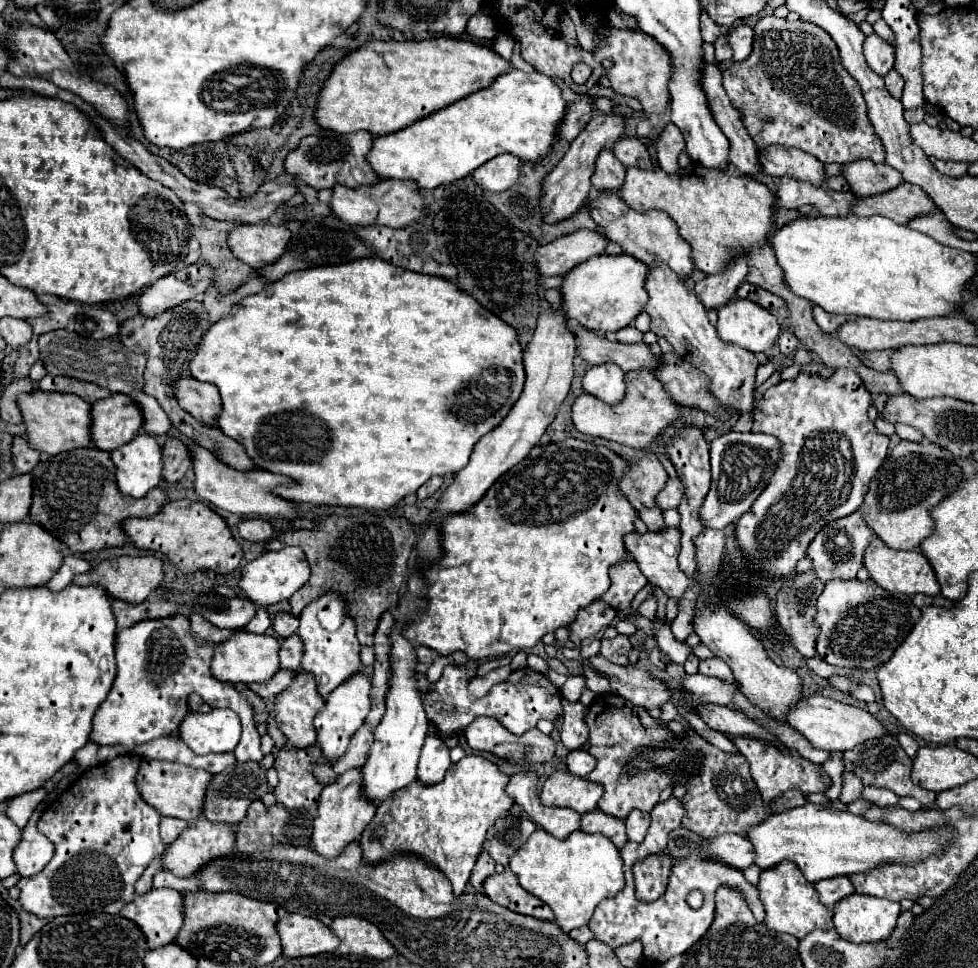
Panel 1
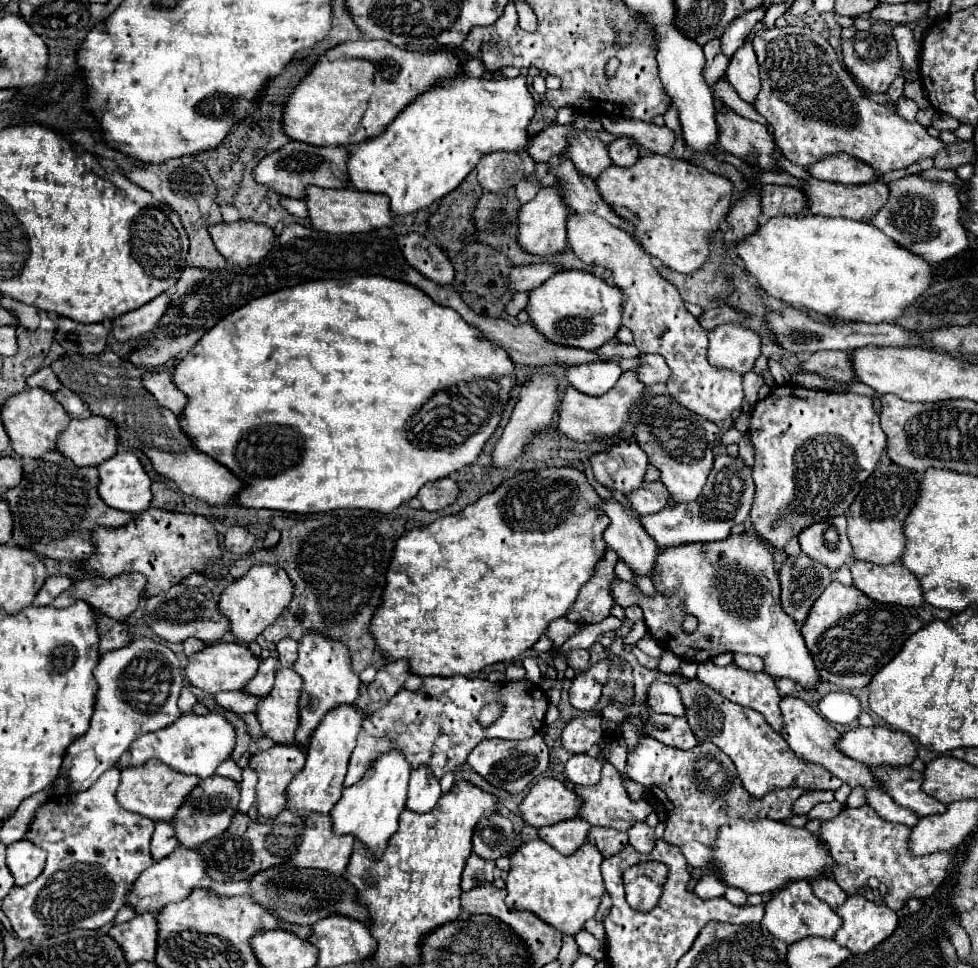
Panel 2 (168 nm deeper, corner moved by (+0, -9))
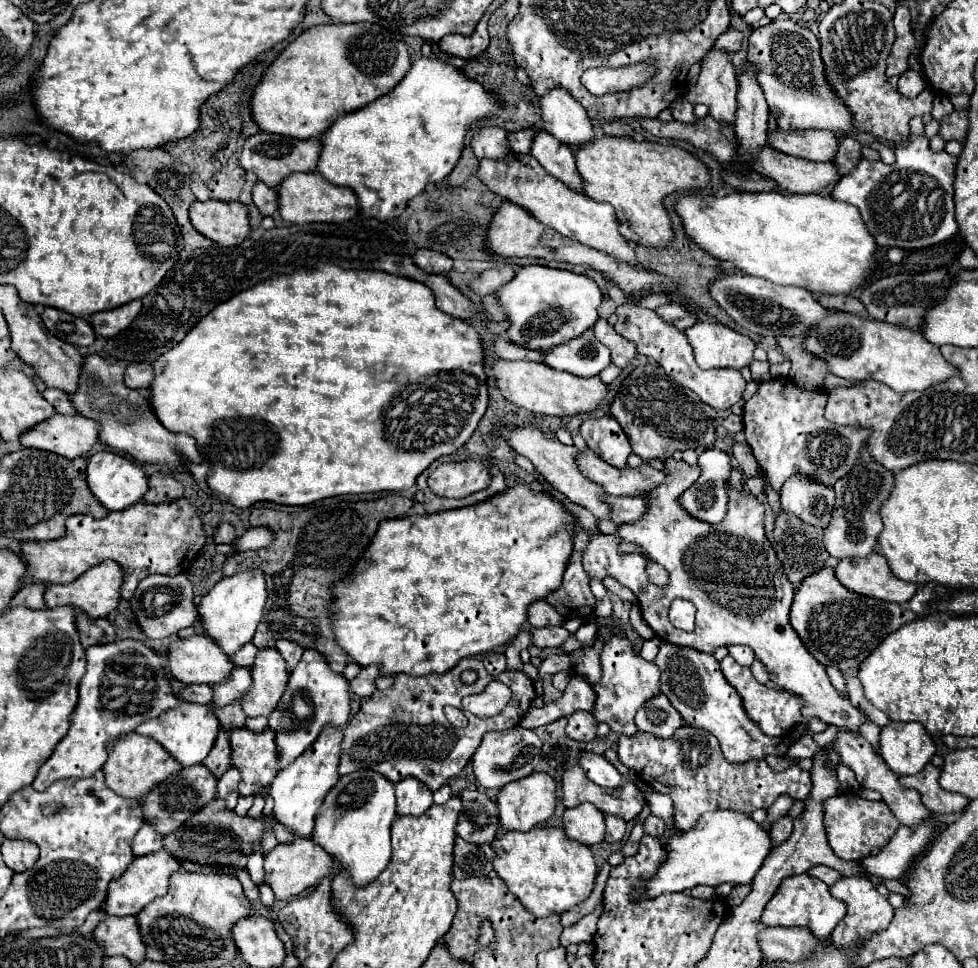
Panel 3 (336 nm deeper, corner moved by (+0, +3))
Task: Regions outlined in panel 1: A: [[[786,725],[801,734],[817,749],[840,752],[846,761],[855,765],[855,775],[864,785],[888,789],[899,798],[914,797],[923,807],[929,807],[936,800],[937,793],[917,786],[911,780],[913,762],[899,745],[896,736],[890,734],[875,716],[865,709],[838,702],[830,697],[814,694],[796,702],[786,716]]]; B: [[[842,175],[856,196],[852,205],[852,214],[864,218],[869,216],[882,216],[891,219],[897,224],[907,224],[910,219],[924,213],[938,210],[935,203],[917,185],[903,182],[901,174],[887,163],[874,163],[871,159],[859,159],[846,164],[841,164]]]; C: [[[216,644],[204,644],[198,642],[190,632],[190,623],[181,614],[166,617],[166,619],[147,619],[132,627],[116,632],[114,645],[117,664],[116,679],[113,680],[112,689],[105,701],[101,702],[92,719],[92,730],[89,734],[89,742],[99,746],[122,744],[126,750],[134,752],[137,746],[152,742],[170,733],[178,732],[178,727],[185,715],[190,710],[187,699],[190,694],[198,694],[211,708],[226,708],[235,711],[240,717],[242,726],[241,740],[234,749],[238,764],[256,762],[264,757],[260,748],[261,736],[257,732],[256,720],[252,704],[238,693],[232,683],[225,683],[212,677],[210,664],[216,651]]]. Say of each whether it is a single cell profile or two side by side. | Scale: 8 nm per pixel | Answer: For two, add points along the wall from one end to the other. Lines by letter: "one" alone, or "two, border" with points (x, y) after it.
A: two, border (889, 734), (870, 738), (846, 750), (843, 754)
B: two, border (904, 182), (868, 197), (856, 196)
C: one

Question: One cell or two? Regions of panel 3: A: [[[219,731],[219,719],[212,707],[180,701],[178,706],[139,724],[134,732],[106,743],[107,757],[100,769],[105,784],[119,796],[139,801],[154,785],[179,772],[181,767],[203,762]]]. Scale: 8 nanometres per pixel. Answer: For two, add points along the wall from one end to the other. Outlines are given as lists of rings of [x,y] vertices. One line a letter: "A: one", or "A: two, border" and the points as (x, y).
A: two, border (134, 731), (152, 737), (182, 766)

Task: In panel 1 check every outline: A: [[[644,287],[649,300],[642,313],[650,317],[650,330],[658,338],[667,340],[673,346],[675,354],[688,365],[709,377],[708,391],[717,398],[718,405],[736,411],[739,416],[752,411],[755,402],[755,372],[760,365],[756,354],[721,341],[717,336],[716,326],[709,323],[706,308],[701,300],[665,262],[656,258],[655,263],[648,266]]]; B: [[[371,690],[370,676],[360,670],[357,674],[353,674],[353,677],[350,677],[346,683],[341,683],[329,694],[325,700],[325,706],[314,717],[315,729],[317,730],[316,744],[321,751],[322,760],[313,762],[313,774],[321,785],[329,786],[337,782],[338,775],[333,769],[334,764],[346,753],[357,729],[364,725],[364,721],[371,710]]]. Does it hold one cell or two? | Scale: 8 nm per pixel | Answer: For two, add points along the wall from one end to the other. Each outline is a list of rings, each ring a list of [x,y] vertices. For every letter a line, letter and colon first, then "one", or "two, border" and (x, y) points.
A: one
B: one

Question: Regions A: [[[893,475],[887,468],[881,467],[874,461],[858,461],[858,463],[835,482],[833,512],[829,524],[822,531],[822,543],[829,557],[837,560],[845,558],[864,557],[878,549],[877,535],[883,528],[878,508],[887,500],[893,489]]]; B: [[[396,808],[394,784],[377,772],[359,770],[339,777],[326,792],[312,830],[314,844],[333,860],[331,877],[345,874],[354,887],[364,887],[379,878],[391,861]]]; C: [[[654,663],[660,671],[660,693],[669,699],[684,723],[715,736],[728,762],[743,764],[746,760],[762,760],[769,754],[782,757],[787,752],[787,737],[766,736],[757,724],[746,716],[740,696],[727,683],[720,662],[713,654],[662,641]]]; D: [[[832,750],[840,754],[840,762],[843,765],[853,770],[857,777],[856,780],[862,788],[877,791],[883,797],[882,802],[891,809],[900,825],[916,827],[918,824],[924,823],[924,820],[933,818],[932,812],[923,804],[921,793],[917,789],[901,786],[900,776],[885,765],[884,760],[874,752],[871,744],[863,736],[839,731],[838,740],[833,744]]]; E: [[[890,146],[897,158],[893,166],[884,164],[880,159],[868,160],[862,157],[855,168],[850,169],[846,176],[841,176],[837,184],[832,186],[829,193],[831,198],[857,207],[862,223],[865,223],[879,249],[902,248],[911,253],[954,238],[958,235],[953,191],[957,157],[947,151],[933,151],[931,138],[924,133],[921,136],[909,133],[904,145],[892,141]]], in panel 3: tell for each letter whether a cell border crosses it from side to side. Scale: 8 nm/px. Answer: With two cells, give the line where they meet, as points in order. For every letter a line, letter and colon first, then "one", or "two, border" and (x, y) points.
A: one
B: one
C: one
D: one
E: one

